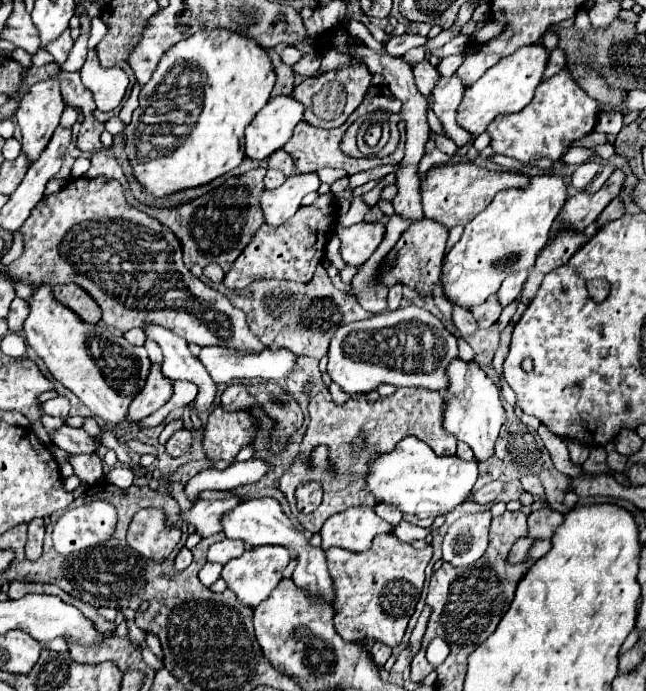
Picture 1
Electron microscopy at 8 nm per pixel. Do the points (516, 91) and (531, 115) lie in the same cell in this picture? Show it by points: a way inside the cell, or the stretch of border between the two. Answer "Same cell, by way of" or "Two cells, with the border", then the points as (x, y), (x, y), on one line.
Two cells, with the border (486, 132), (487, 127), (497, 115), (515, 114), (527, 107), (533, 100), (537, 87), (544, 80)

